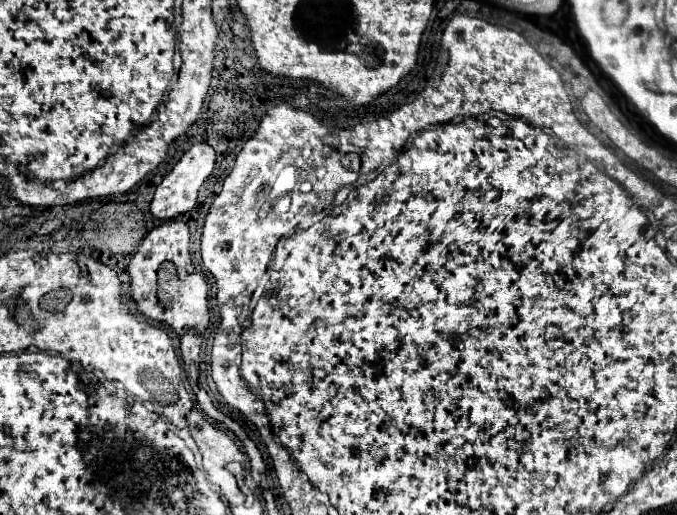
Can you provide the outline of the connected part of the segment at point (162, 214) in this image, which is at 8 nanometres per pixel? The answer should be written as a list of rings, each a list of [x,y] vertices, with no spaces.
[[[197,142],[193,144],[183,158],[175,164],[175,168],[163,178],[163,182],[157,186],[153,202],[151,202],[151,214],[161,220],[175,218],[179,214],[189,212],[197,204],[197,192],[201,184],[207,180],[207,176],[213,172],[215,166],[215,150],[207,142]]]

